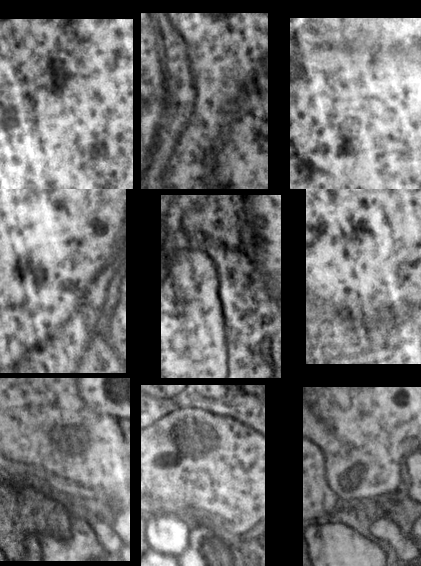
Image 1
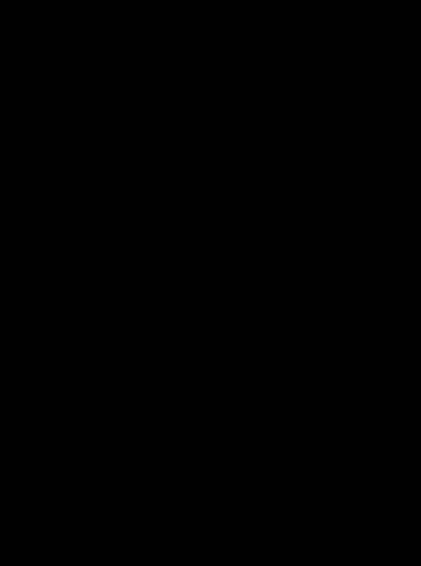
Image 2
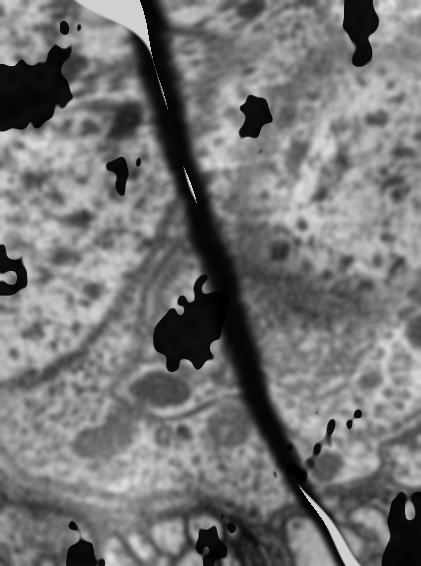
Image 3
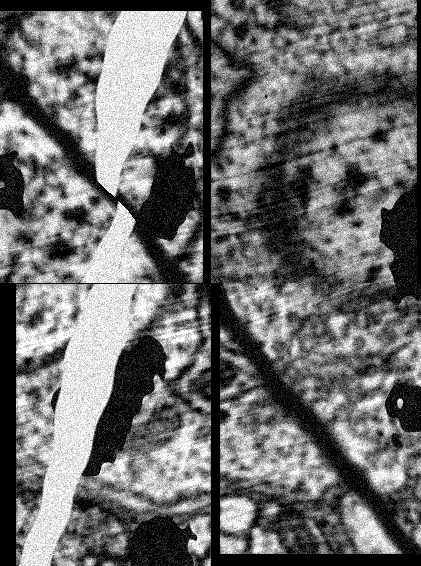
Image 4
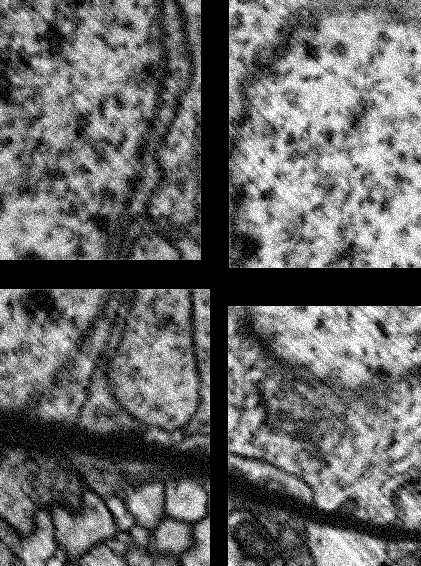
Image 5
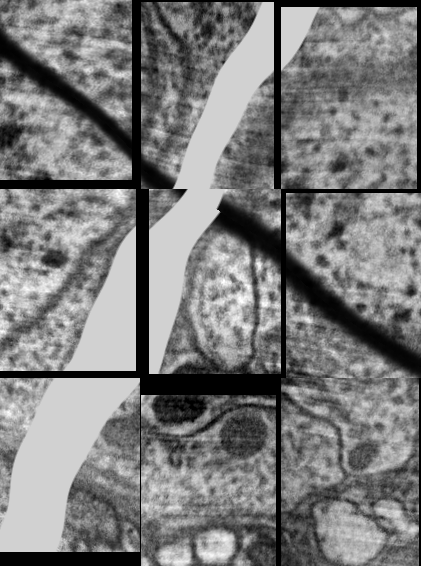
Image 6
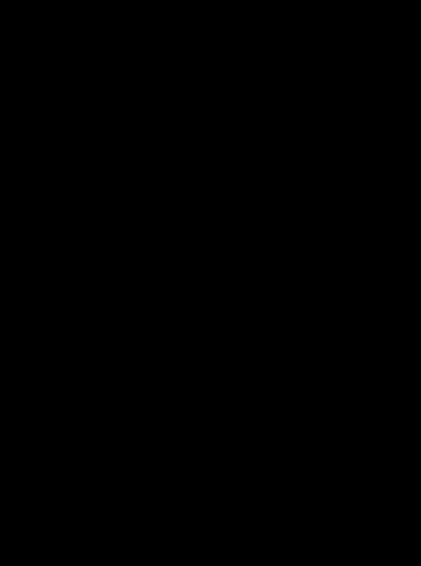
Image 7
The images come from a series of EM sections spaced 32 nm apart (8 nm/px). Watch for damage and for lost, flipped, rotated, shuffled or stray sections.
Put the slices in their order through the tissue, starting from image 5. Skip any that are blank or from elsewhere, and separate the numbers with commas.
5, 1, 6, 3, 4

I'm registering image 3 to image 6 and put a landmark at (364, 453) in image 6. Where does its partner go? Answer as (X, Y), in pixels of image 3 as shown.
(327, 465)

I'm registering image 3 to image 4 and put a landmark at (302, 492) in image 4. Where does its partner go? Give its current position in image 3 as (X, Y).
(256, 517)

